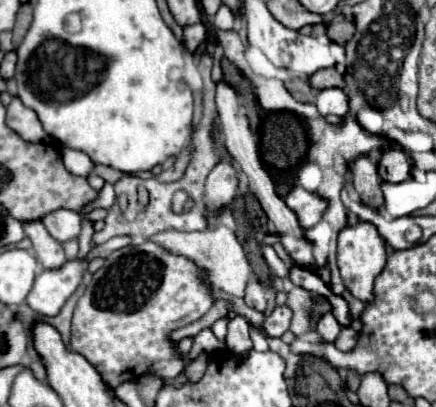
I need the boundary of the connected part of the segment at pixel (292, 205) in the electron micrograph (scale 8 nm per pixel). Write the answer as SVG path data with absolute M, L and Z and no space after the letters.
M292 188L284 202L296 214L302 228L312 228L328 206L322 198L312 192L306 192L304 188Z

